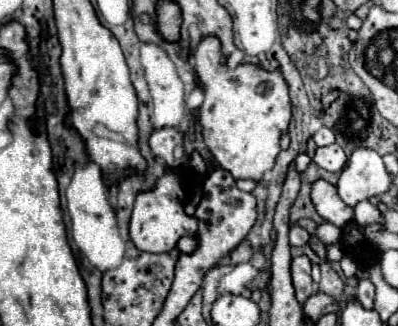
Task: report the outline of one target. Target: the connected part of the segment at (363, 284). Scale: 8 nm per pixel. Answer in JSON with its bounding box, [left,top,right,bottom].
[357,278,375,310]

